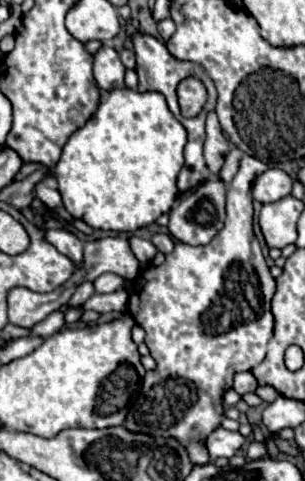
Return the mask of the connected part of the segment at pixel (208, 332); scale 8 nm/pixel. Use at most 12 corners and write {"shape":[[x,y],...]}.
{"shape":[[245,155],[209,245],[129,289],[157,369],[125,427],[195,465],[273,335]]}

